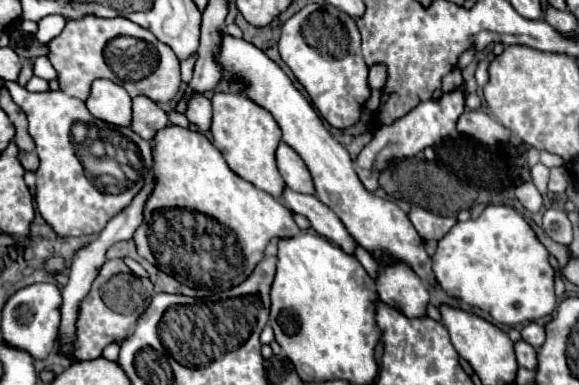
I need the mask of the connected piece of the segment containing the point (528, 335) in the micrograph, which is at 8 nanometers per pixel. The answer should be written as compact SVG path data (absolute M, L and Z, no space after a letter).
M529 322L529 324L525 324L525 326L521 328L521 338L523 338L525 342L529 342L531 346L539 348L539 346L545 342L545 330L543 330L543 326L539 326L539 324L535 324L535 322Z

